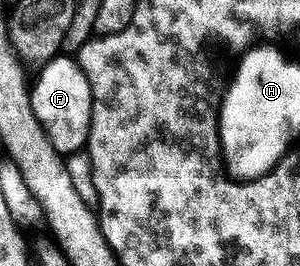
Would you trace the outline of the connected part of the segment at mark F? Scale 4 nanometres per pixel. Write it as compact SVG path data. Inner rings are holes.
M59 56L47 62L37 71L38 79L33 79L30 92L30 103L48 136L52 140L52 148L63 156L81 151L90 135L90 113L92 112L92 96L90 85L84 72L78 67L73 57Z

